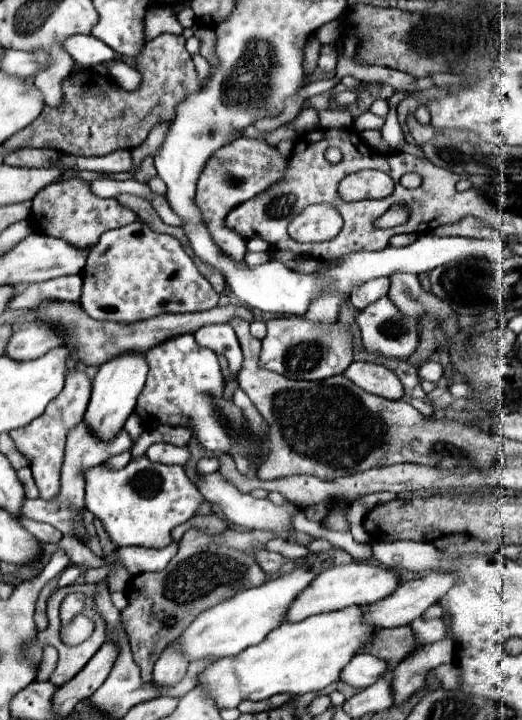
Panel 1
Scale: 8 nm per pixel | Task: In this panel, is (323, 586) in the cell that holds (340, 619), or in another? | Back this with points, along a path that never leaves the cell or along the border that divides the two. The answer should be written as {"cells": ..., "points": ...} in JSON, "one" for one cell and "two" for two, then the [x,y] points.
{"cells":"two","points":[[286,621],[300,622],[315,614],[334,612],[335,610],[342,610],[354,605],[366,607]]}

